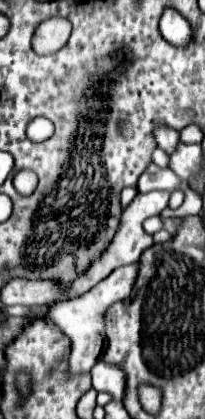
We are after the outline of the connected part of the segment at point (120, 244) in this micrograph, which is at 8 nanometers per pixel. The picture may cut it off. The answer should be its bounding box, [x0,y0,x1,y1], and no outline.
[68,192,172,298]

